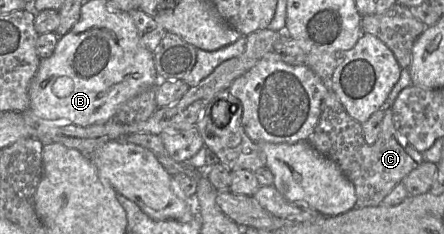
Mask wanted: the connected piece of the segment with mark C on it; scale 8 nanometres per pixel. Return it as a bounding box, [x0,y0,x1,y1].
[307,88,425,207]

